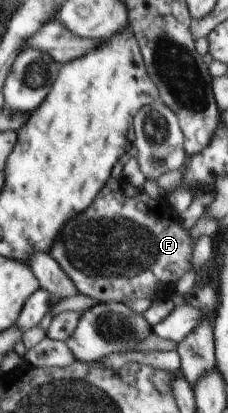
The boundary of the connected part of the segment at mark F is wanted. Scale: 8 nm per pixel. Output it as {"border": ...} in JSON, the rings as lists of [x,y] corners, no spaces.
{"border":[[[122,177],[112,178],[98,193],[90,209],[85,209],[78,217],[64,224],[49,254],[76,284],[79,293],[98,301],[98,304],[123,302],[124,299],[166,299],[175,293],[176,282],[180,277],[192,269],[195,241],[191,233],[180,224],[178,215],[168,204],[167,195],[152,198],[144,189],[137,189]]]}

